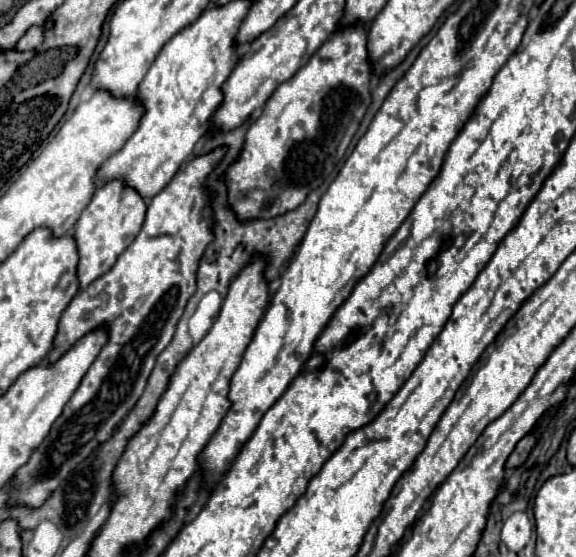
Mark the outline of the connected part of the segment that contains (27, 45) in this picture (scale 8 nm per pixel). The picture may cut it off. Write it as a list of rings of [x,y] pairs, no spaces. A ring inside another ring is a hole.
[[[32,26],[32,28],[20,38],[20,42],[16,44],[16,50],[18,50],[18,52],[24,52],[24,50],[38,48],[38,46],[42,44],[42,40],[44,40],[42,28],[40,28],[40,26]]]

